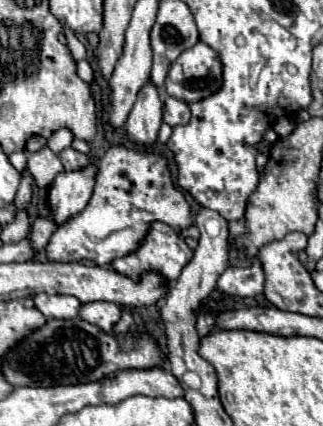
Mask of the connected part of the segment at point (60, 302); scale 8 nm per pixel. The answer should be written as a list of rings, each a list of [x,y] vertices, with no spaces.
[[[40,293],[40,295],[34,295],[32,299],[34,299],[38,311],[44,317],[56,317],[56,319],[78,317],[78,311],[80,311],[80,305],[82,305],[80,299],[70,297],[70,295],[46,295],[46,293]]]

